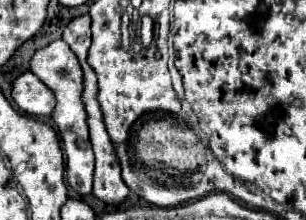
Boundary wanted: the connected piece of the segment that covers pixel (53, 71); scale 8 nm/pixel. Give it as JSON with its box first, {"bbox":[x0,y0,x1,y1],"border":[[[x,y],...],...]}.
{"bbox":[30,40,94,194],"border":[[[54,40],[48,46],[36,50],[36,54],[32,56],[32,62],[30,62],[30,70],[56,96],[56,108],[54,108],[52,120],[56,122],[56,126],[60,130],[60,138],[64,142],[68,184],[80,194],[90,194],[92,192],[92,172],[94,172],[94,152],[92,152],[92,146],[90,146],[88,124],[86,124],[88,114],[86,114],[86,108],[84,108],[84,102],[82,102],[84,72],[80,68],[80,62],[64,40]]]}

